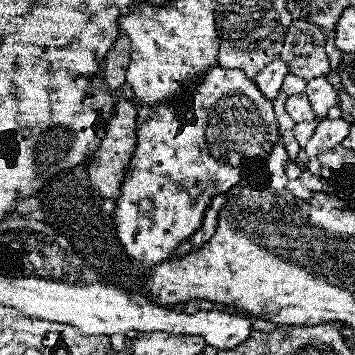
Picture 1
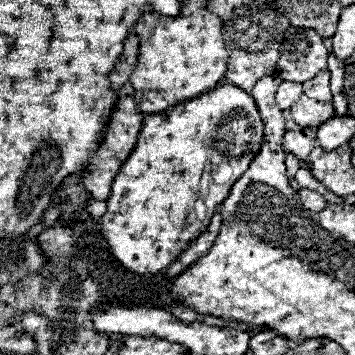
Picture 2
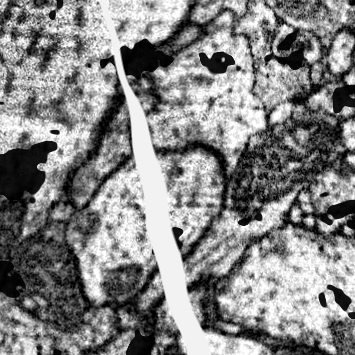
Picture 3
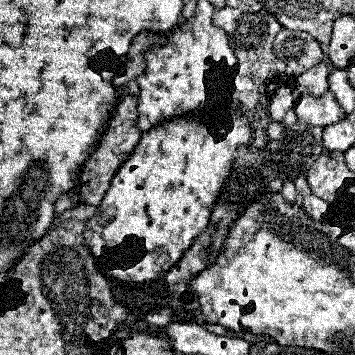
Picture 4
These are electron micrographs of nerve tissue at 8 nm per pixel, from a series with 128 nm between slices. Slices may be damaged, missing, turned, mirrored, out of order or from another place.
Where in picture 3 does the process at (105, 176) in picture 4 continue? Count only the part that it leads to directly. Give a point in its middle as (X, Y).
(116, 147)

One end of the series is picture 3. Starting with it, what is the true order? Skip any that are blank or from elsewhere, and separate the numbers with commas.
3, 4, 2, 1

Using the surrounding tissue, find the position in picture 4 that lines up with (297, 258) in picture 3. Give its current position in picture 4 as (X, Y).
(286, 260)

